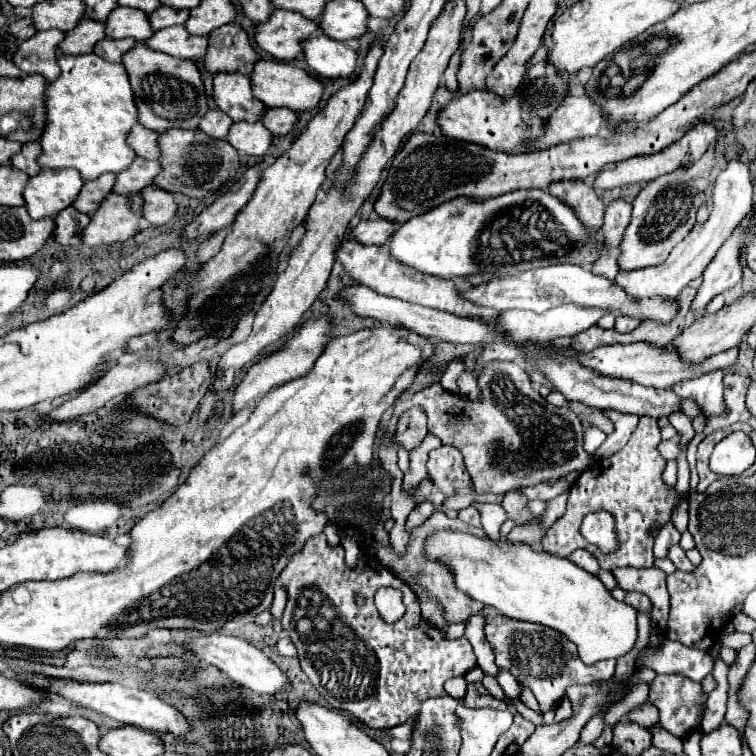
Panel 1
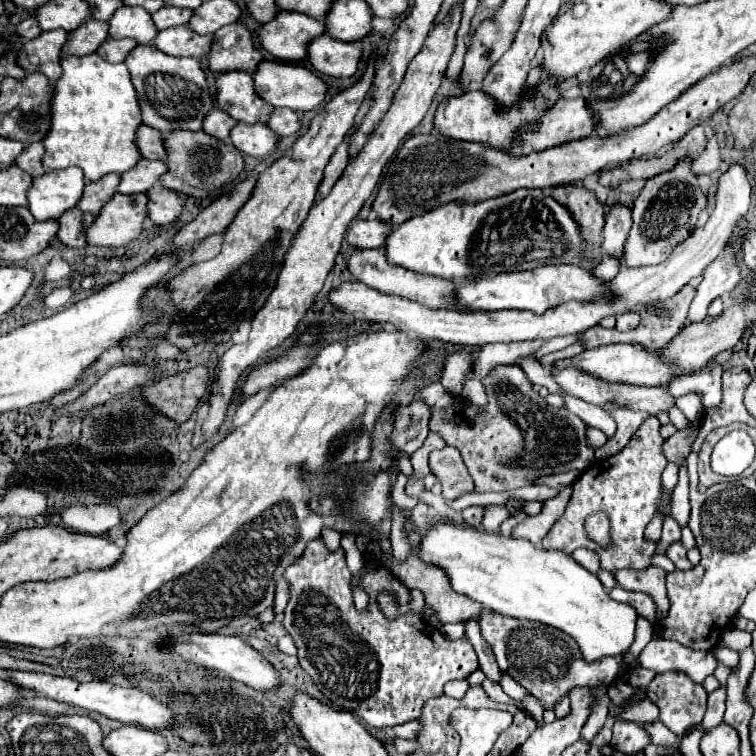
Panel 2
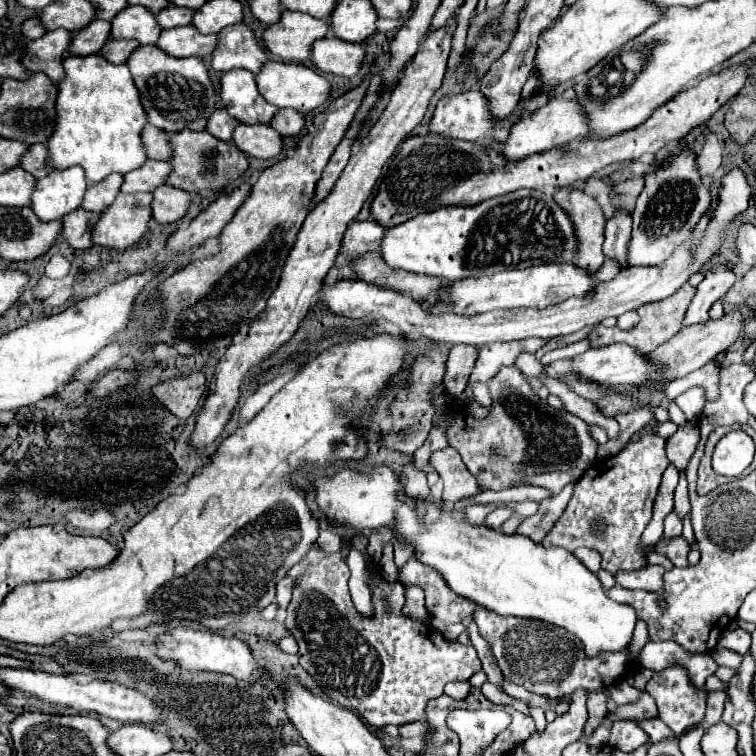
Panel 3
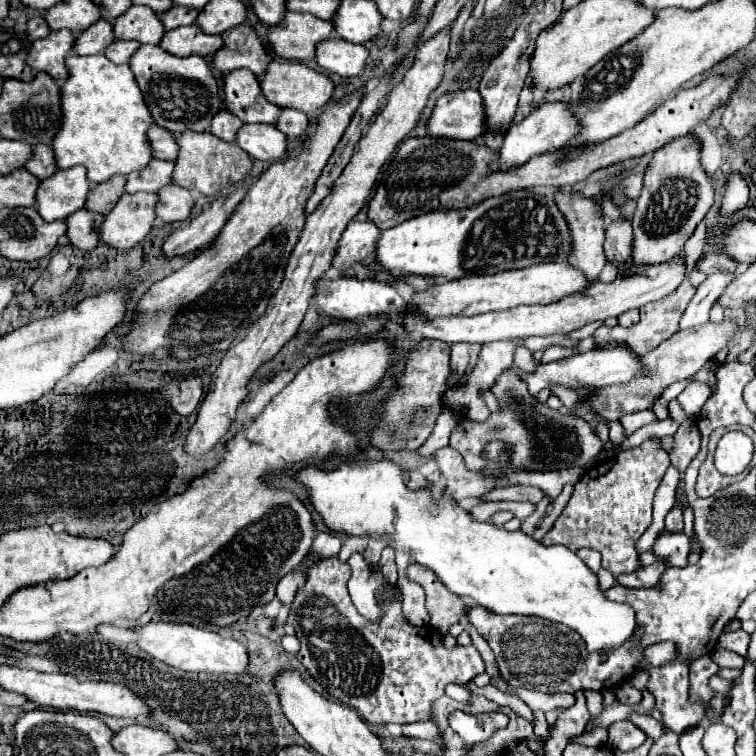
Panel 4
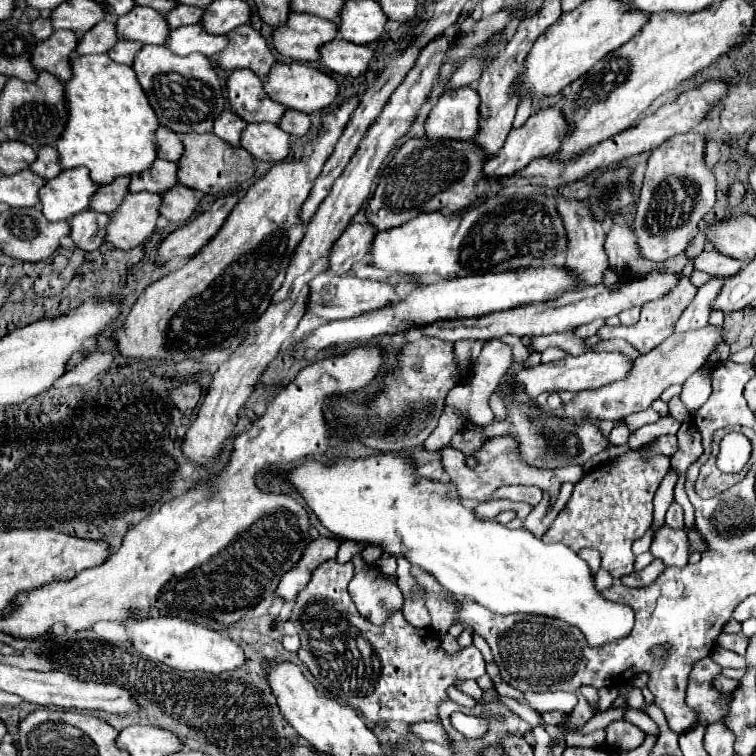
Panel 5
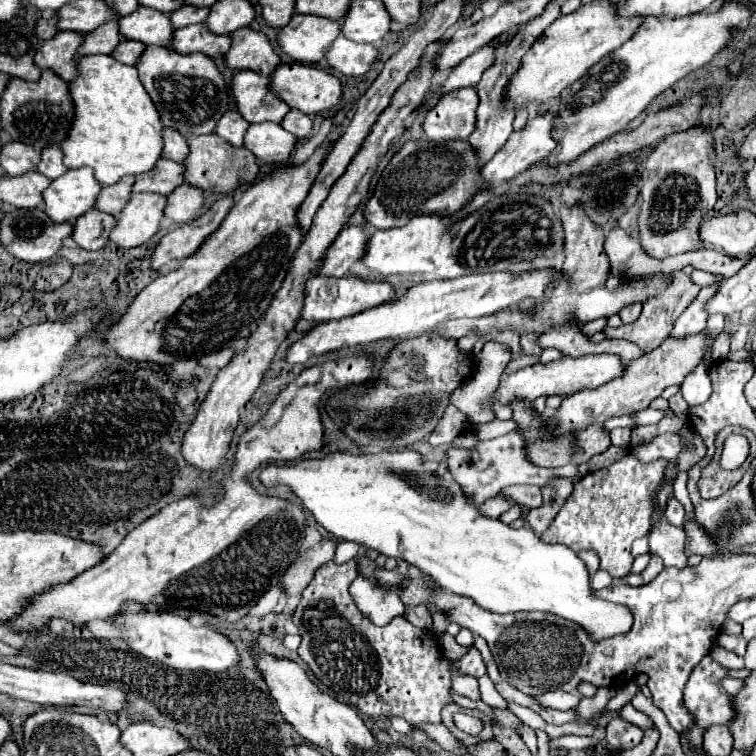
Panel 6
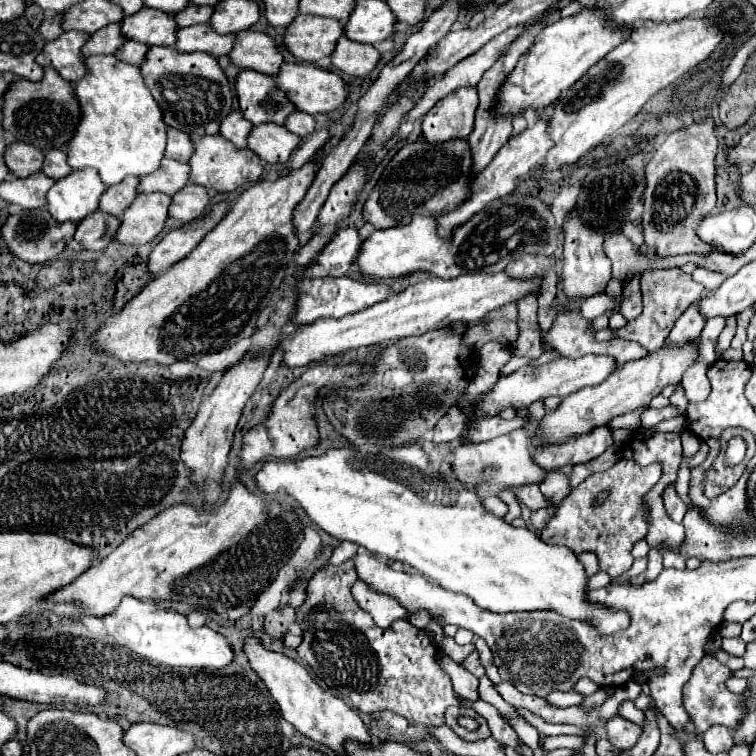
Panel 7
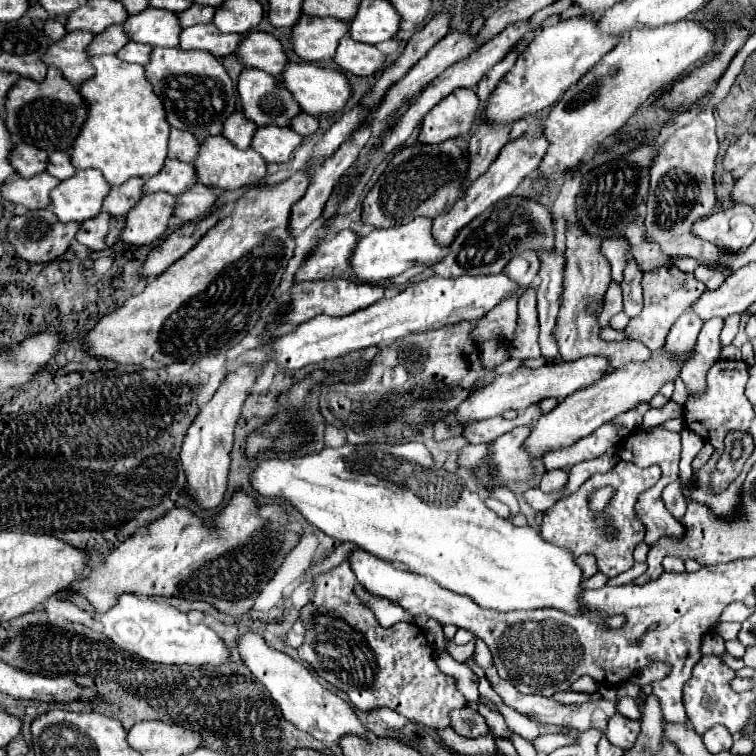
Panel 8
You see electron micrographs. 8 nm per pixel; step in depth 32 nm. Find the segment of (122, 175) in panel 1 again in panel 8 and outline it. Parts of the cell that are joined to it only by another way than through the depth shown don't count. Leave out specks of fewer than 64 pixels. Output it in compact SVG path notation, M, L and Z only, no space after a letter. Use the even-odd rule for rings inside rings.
M166 158L162 170L158 174L146 178L142 190L146 194L150 194L150 192L168 192L168 194L176 196L176 194L184 192L186 188L190 188L192 184L196 184L192 164Z

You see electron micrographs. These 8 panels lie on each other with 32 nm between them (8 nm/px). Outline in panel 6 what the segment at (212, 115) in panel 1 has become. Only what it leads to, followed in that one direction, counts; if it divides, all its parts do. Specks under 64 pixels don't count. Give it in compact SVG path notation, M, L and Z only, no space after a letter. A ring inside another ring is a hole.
M226 112L216 124L216 134L228 140L232 146L240 148L246 128L248 128L248 122L238 112Z

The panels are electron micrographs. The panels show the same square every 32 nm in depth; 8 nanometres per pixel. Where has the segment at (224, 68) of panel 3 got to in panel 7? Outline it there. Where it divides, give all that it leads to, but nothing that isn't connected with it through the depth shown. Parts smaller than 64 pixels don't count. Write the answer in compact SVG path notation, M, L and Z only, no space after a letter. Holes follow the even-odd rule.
M242 30L236 34L234 48L228 58L240 70L250 68L270 76L274 76L284 62L280 50L276 48L276 42L268 34L254 30Z

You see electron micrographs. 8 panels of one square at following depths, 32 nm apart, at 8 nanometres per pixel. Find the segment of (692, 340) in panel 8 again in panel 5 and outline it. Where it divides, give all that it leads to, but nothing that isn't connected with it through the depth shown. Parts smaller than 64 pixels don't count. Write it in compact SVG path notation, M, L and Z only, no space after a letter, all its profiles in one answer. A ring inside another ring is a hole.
M712 276L704 286L698 288L698 294L694 296L694 300L686 308L686 312L680 316L680 320L676 324L676 332L694 330L694 328L702 328L704 324L708 324L712 300L720 294L726 280L728 280L726 276Z

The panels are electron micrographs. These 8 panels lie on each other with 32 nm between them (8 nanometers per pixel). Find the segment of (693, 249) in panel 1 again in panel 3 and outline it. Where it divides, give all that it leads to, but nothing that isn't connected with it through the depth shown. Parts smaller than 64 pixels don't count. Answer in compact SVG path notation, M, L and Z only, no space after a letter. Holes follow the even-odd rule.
M732 168L728 174L722 176L720 182L720 194L718 194L718 206L710 216L710 222L704 230L704 234L698 240L688 240L680 244L674 254L658 264L658 266L640 266L640 268L622 268L620 274L604 284L598 284L596 300L566 300L564 304L556 304L552 308L544 308L544 312L534 312L532 308L514 308L514 310L496 310L496 312L482 312L482 314L454 314L454 312L442 312L432 314L422 304L414 302L408 296L402 296L398 292L376 288L372 284L366 284L362 280L340 280L324 290L322 302L330 308L334 314L342 314L348 318L358 318L364 322L392 322L396 324L406 336L412 338L430 338L436 342L446 344L472 344L472 346L484 346L490 342L510 342L510 340L524 340L524 338L554 338L578 332L586 326L596 326L608 316L620 316L628 310L636 310L638 306L664 300L666 296L672 296L680 284L688 282L692 274L698 274L704 270L704 266L720 252L720 246L724 244L728 230L732 222L748 210L750 204L750 184L740 168Z

